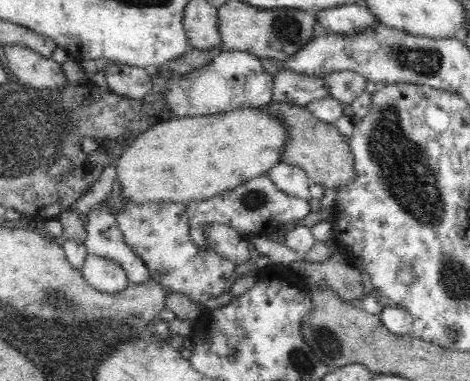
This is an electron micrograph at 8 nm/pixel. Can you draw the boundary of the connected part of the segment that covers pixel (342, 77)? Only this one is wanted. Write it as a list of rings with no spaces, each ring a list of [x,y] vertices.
[[[339,70],[322,75],[324,86],[331,98],[351,104],[366,89],[368,79],[353,70]]]

